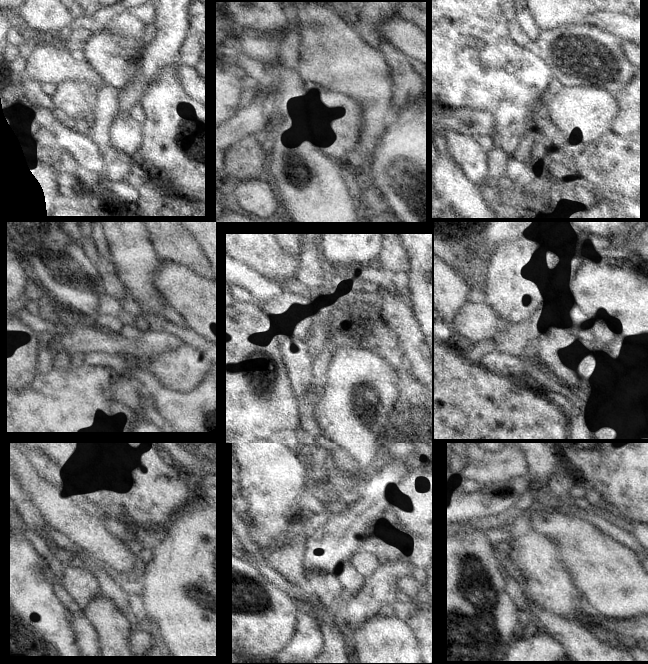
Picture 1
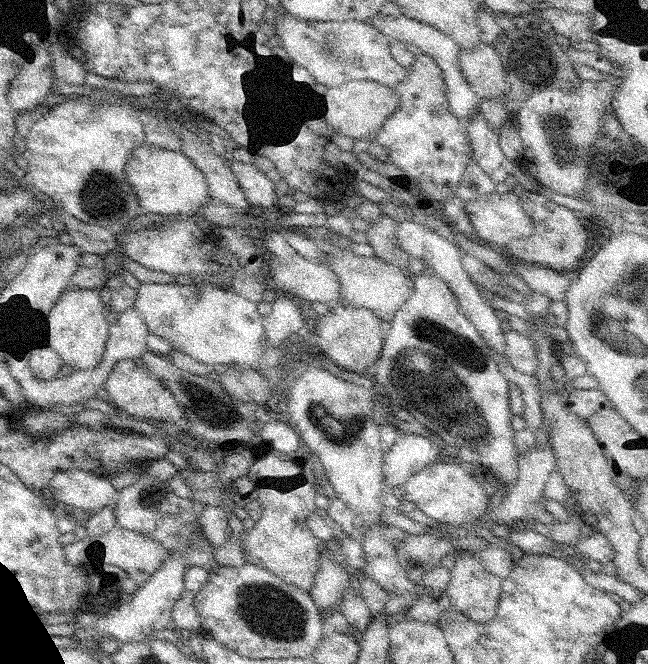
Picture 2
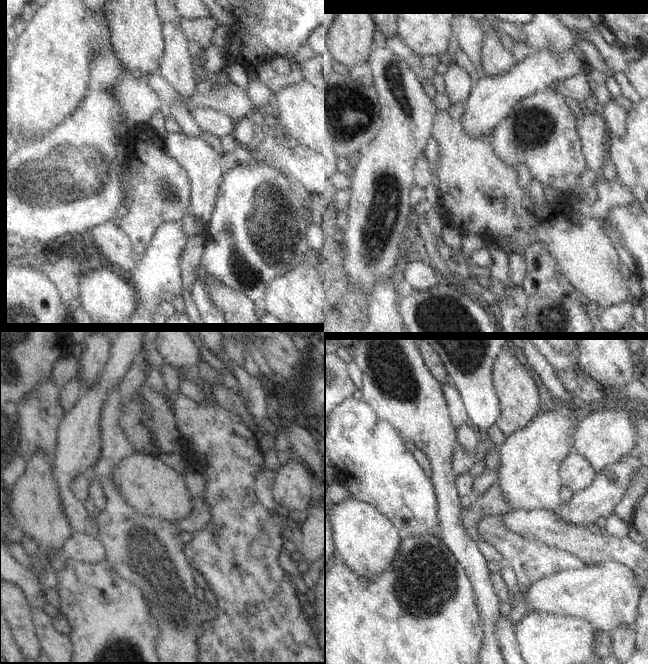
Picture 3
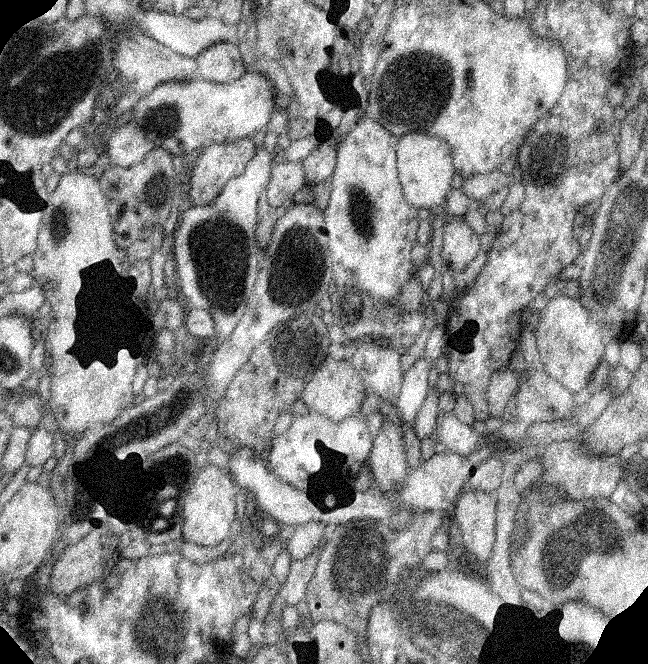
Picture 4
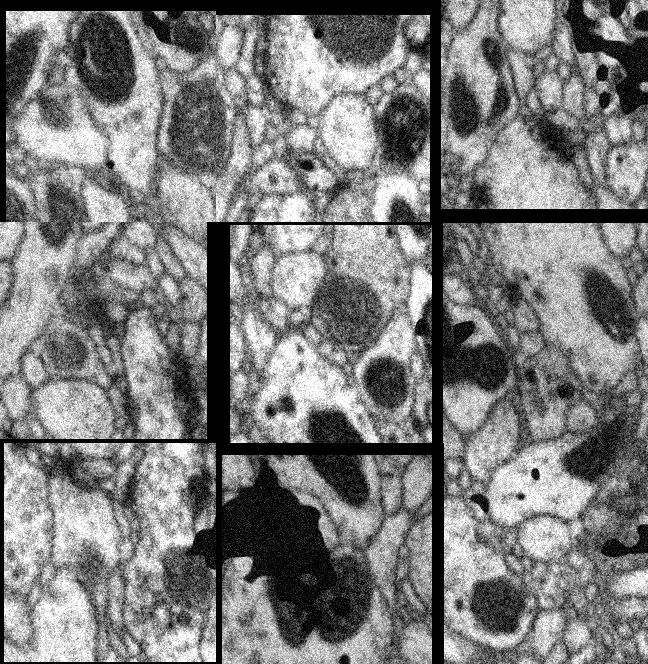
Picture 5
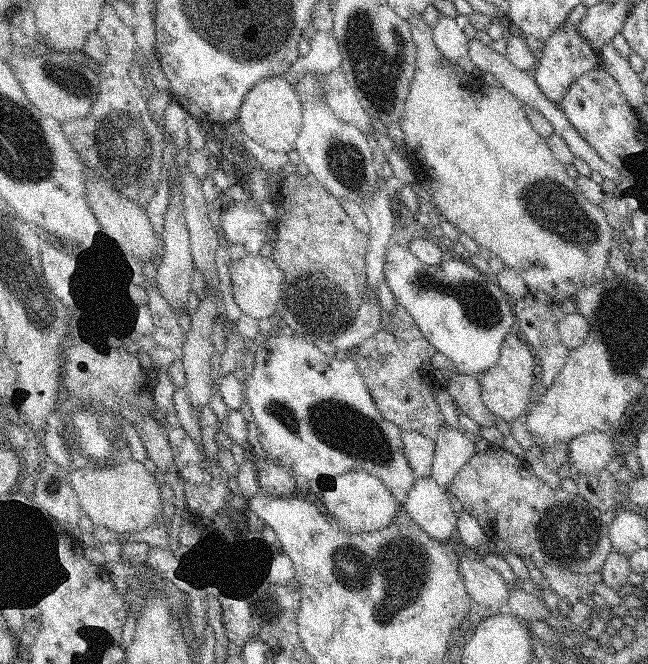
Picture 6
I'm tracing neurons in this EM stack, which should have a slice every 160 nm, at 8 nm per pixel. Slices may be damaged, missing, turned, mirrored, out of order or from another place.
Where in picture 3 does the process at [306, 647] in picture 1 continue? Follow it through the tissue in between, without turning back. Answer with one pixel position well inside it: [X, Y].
[495, 60]

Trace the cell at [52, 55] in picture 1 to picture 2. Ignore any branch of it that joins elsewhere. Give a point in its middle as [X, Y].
[140, 555]

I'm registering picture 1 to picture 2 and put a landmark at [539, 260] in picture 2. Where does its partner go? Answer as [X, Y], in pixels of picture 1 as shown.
[124, 501]

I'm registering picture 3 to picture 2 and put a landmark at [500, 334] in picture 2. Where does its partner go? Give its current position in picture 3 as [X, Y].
[188, 219]

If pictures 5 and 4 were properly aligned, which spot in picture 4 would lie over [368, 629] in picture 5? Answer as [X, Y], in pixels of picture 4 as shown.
[401, 55]

